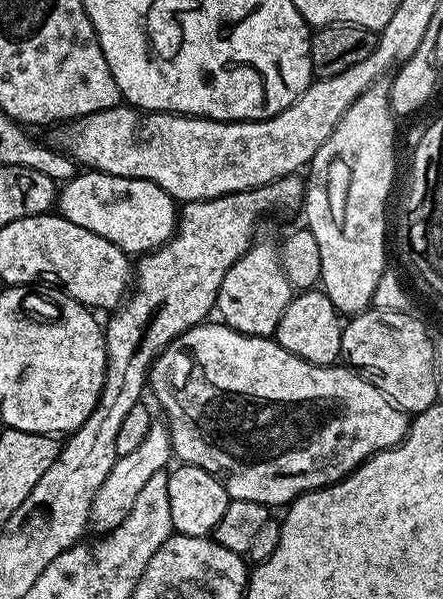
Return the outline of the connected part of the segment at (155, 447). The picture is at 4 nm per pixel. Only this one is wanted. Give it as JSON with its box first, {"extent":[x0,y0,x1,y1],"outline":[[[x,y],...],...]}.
{"extent":[90,423,172,531],"outline":[[[152,423],[145,439],[141,439],[140,445],[134,451],[129,451],[129,455],[124,457],[116,457],[113,471],[109,471],[109,475],[105,475],[105,483],[101,483],[101,491],[97,491],[97,495],[93,499],[90,524],[94,528],[96,525],[97,528],[103,529],[99,531],[110,531],[117,528],[125,519],[125,515],[129,515],[129,511],[133,511],[133,503],[137,503],[137,495],[141,495],[145,483],[149,483],[149,479],[153,475],[164,472],[172,461],[171,432],[168,431],[166,424]]]}

